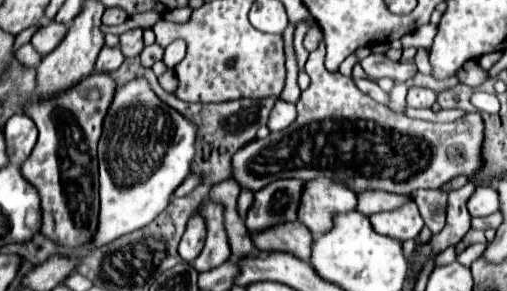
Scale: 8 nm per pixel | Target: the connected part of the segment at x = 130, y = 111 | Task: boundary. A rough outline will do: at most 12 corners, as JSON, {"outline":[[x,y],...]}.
{"outline":[[144,77],[98,143],[92,247],[146,227],[190,175],[198,125]]}

